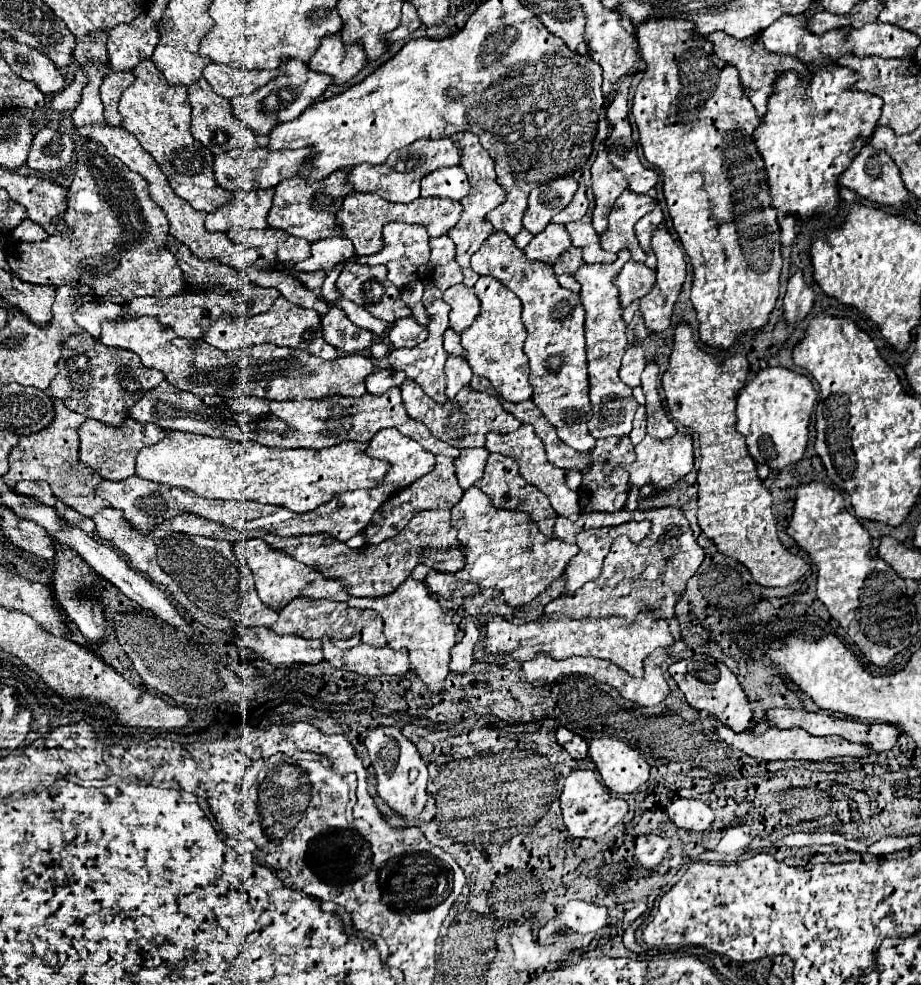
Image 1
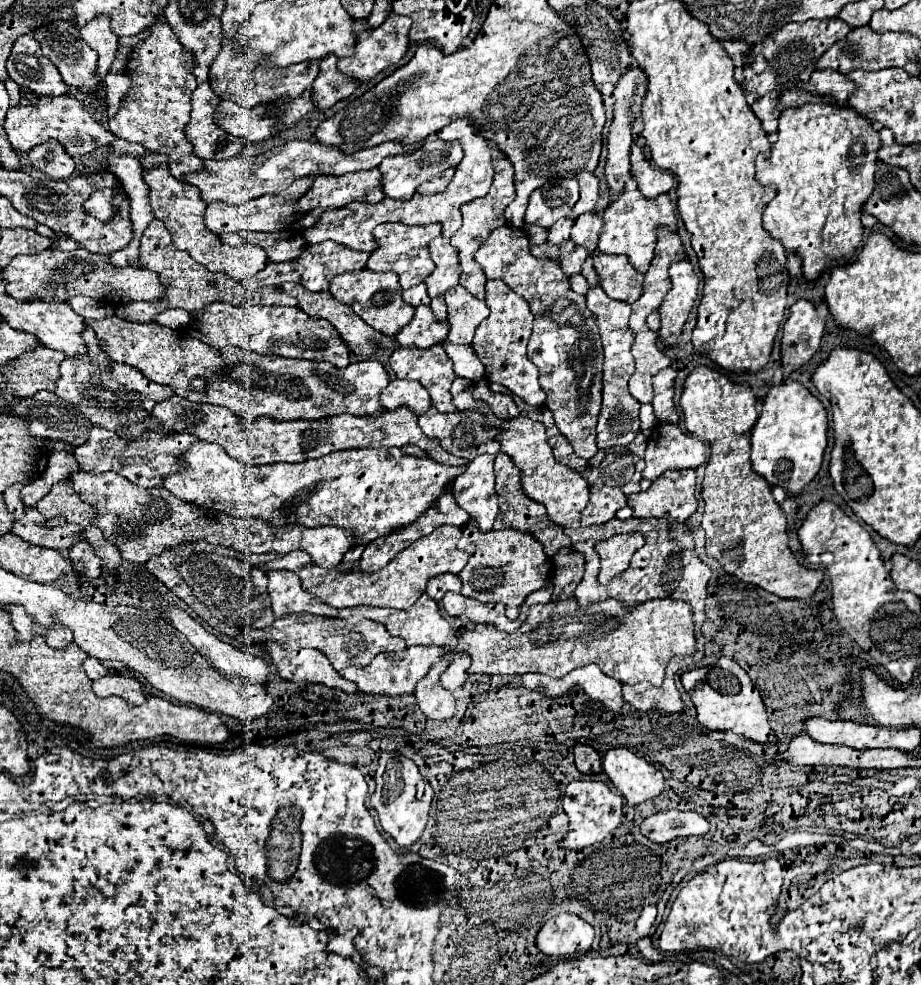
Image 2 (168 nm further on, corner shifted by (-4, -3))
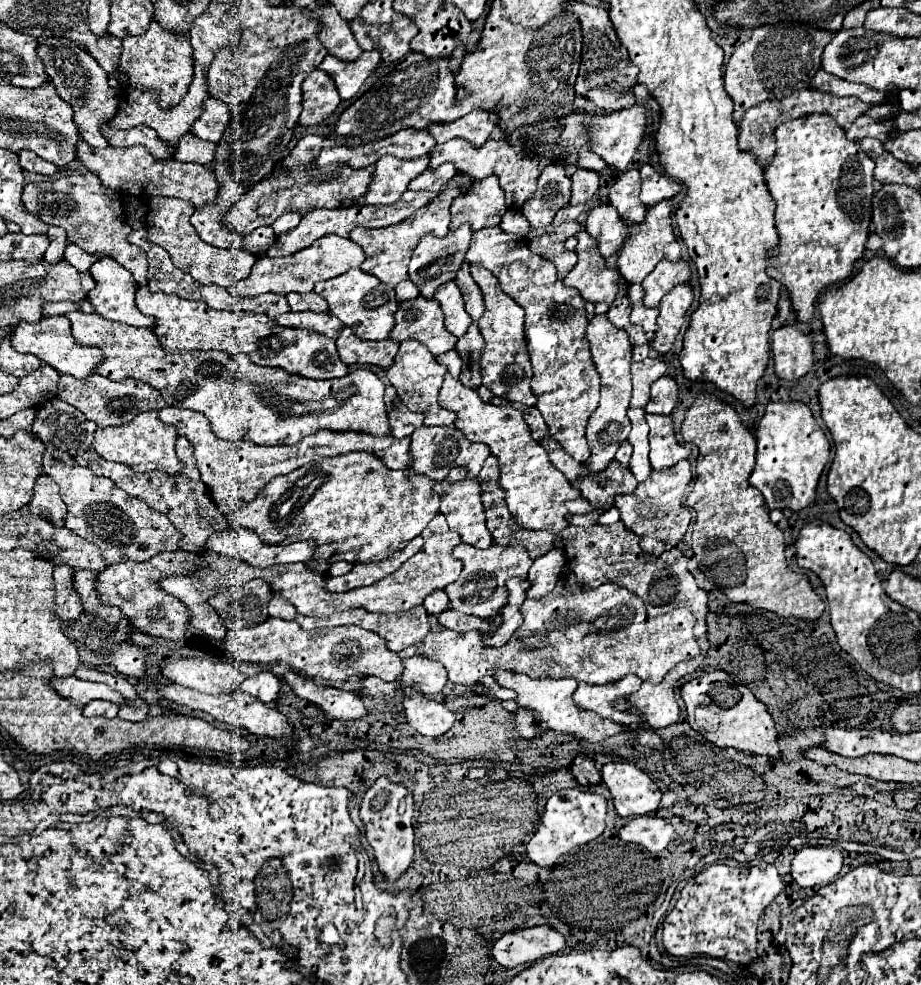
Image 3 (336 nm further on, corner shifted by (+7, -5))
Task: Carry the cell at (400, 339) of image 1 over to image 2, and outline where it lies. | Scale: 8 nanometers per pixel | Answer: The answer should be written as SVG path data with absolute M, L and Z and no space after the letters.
M415 307L415 315L409 325L401 329L401 333L395 335L397 343L401 347L415 345L419 349L429 349L433 345L443 345L449 335L449 323L439 321L431 307Z

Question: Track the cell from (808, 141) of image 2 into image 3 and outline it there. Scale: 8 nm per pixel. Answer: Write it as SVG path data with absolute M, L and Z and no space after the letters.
M812 113L774 131L776 153L764 175L770 195L776 201L776 231L780 243L778 255L768 257L768 273L784 283L798 321L810 321L816 297L832 283L852 273L856 259L864 255L864 243L870 229L872 201L872 169L874 161L860 149L858 141L850 141L846 131L824 113Z

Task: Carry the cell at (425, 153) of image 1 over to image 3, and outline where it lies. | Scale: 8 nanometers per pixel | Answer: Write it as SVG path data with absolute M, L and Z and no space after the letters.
M450 139L444 145L436 145L430 153L430 163L428 169L436 169L442 163L454 163L454 167L458 171L468 173L474 179L484 179L488 175L498 175L500 177L500 187L506 193L506 203L510 209L518 209L526 199L532 197L534 189L536 189L536 179L540 173L540 161L538 159L528 159L522 151L518 153L518 147L514 149L514 145L508 145L506 139L488 139L482 147L474 147L466 141L460 139Z

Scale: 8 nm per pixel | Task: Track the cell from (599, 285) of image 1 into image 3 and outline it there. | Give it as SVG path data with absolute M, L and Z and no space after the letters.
M594 315L586 333L588 333L588 343L590 343L590 353L592 353L596 371L600 373L600 383L602 383L598 409L590 415L588 425L586 425L586 439L588 439L588 447L592 451L586 465L592 473L598 473L598 471L608 467L608 463L614 459L618 445L624 443L628 433L630 433L630 421L626 417L630 393L632 393L632 385L630 385L630 337L626 331L616 329L606 315Z

